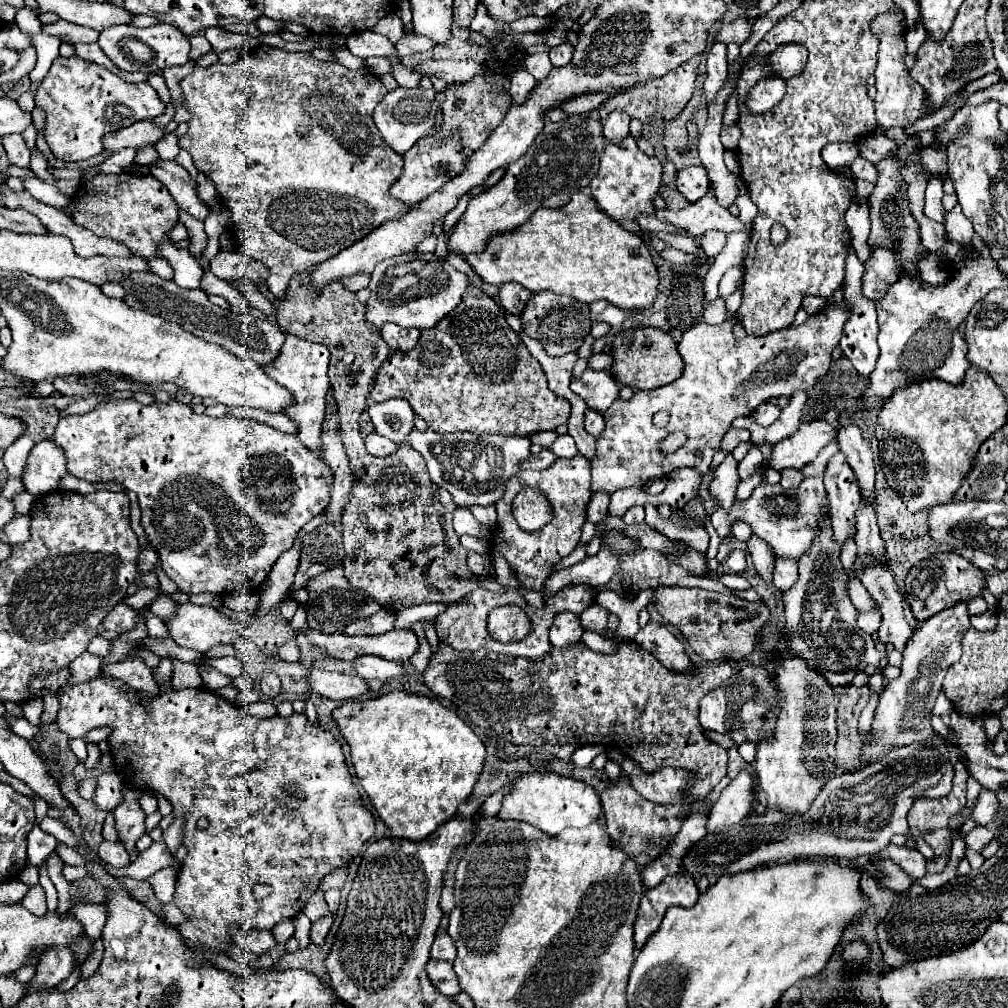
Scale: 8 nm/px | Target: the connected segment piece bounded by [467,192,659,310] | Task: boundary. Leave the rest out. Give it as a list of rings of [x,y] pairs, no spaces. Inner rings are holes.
[[[575,192],[569,204],[563,208],[539,208],[531,220],[527,220],[527,224],[519,226],[515,232],[493,238],[485,252],[469,254],[467,260],[483,278],[483,282],[495,286],[505,282],[519,282],[531,292],[551,290],[555,294],[567,294],[585,304],[607,300],[625,310],[647,310],[657,300],[659,272],[643,238],[619,226],[619,222],[611,220],[605,212],[599,212],[599,208],[595,208],[595,200],[581,192]]]

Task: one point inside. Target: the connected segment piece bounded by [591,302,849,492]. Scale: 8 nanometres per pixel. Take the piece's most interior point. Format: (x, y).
(724, 377)

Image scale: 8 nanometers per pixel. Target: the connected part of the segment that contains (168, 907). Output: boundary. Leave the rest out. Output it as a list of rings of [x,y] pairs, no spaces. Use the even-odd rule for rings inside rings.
[[[165,904],[163,906],[163,912],[165,912],[165,924],[171,927],[178,927],[185,921],[184,915],[179,912],[179,908],[175,908],[175,904]]]

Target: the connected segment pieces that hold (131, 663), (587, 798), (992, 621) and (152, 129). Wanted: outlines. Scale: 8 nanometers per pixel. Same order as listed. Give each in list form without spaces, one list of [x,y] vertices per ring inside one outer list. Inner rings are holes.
[[[129,656],[127,660],[123,660],[119,664],[103,666],[101,676],[115,676],[145,696],[157,696],[161,692],[159,686],[153,686],[151,670],[139,656]]]
[[[523,772],[511,780],[511,792],[503,796],[503,806],[499,810],[499,818],[507,820],[523,820],[531,826],[547,832],[549,836],[557,836],[563,828],[585,828],[591,820],[601,816],[601,800],[593,786],[573,778],[561,776],[555,772]]]
[[[989,608],[985,614],[981,616],[971,616],[971,626],[975,626],[977,630],[987,632],[989,628],[993,628],[997,624],[997,616],[995,616],[995,608]]]
[[[149,120],[135,122],[123,130],[111,132],[103,136],[103,152],[119,152],[123,148],[141,148],[141,146],[153,146],[163,138],[163,130],[151,124]]]

